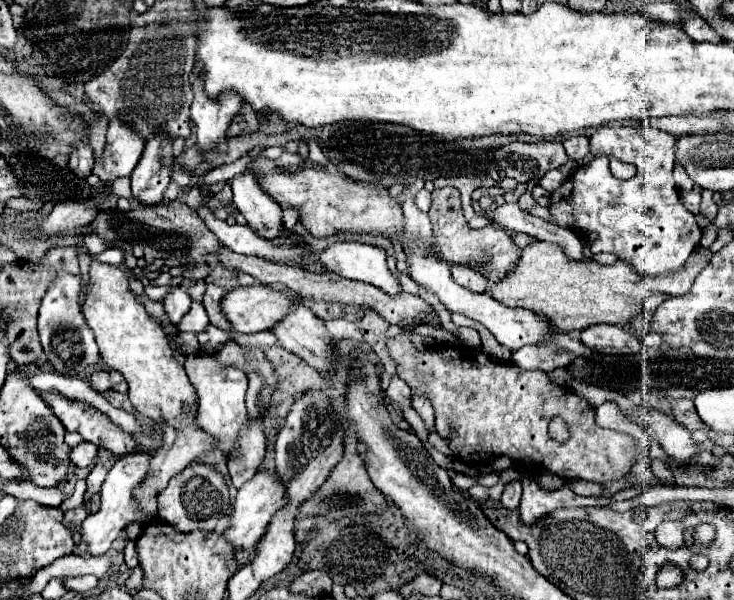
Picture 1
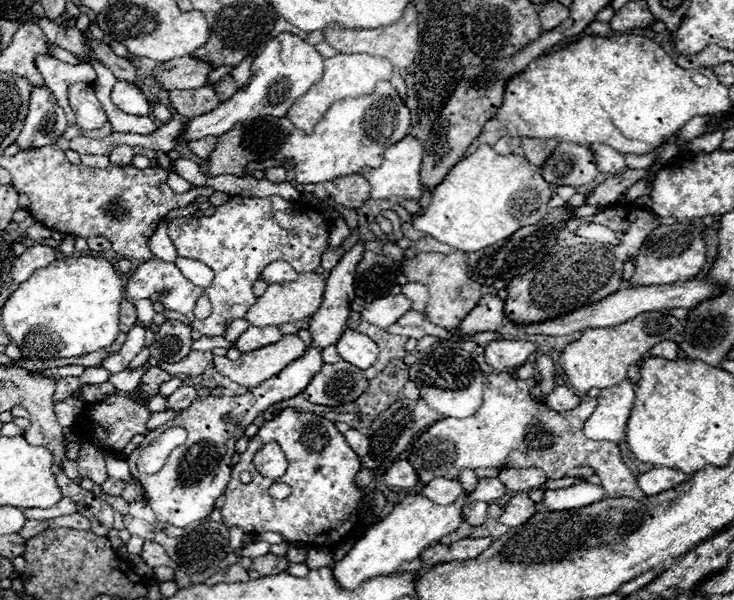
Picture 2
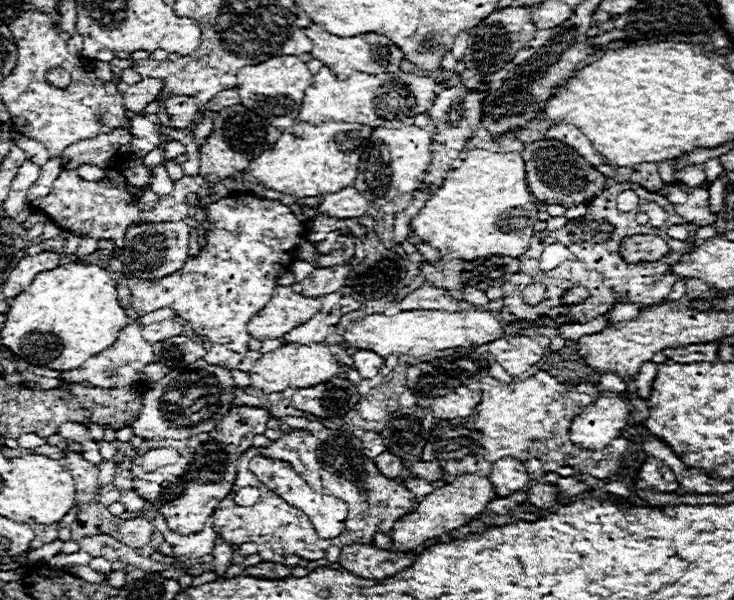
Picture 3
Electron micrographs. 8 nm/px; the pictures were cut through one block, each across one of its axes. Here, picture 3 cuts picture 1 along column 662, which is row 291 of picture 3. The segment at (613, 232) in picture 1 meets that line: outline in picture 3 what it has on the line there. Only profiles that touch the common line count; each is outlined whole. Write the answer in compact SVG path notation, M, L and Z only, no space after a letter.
M236 194L236 196L224 196L212 204L206 206L206 220L210 220L212 228L206 234L206 246L200 250L198 256L190 256L182 270L176 274L170 274L168 278L160 278L160 282L148 286L148 282L140 282L138 278L128 280L130 298L134 310L144 316L148 312L160 310L160 308L174 308L180 318L188 322L188 326L198 334L206 336L212 344L228 344L230 350L236 350L238 354L244 354L248 350L250 334L246 332L248 320L262 310L276 288L276 278L280 272L284 272L292 262L294 254L292 250L296 244L300 244L302 238L306 238L306 224L296 220L292 210L278 202L278 200L266 200L266 198L254 198L250 194Z

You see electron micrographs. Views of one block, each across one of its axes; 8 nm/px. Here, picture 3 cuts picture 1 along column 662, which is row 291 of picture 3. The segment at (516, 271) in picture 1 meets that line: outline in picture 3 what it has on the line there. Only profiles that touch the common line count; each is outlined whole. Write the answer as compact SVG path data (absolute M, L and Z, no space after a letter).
M276 286L272 300L246 326L248 334L260 342L268 338L282 338L292 328L308 322L320 312L320 298L304 298L292 292L290 286Z

